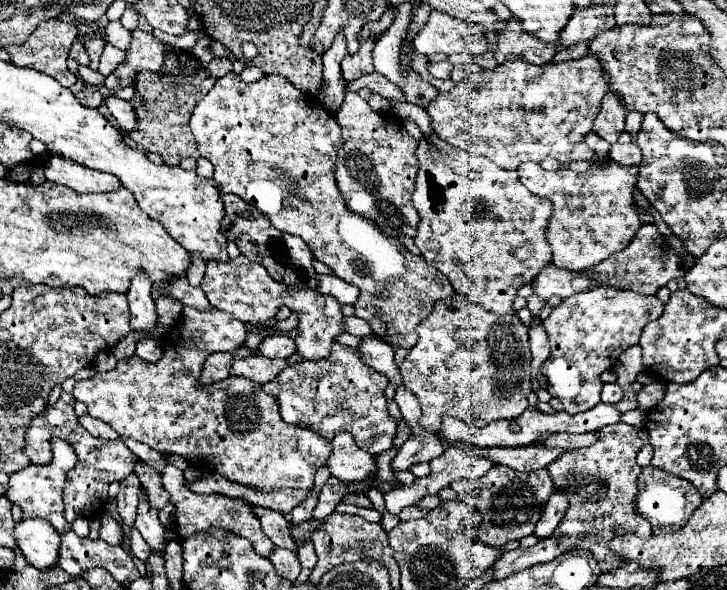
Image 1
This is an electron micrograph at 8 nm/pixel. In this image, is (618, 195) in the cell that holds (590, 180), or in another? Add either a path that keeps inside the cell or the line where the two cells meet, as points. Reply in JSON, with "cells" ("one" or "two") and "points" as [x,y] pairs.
{"cells":"one","points":[[614,191]]}

